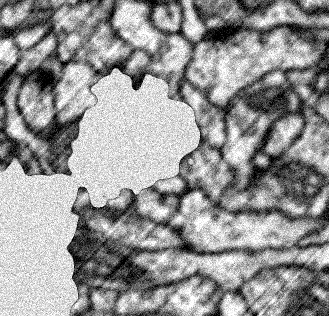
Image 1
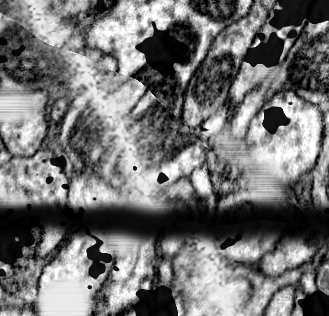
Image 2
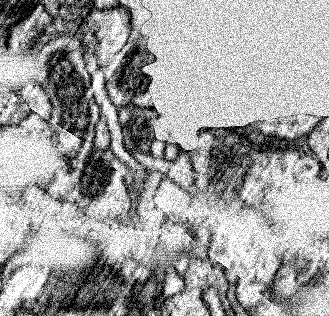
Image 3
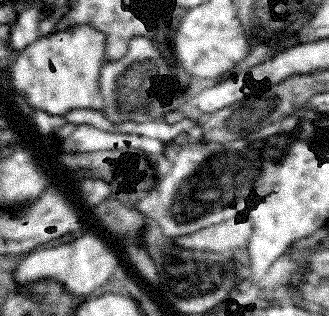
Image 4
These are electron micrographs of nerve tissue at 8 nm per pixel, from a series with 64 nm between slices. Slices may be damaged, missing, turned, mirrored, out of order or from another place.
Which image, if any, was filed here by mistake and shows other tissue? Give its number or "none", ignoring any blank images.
1

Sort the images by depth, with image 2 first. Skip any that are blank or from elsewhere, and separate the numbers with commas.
2, 4, 3

